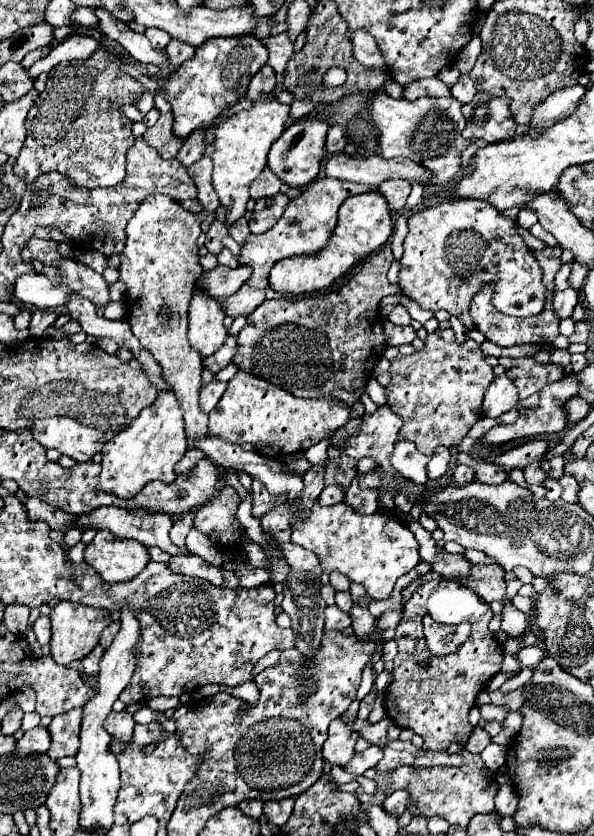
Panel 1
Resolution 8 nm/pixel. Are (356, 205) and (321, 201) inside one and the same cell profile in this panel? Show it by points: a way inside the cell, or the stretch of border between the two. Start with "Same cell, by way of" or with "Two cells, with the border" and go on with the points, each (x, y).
Two cells, with the border (315, 256), (321, 254), (326, 245), (329, 245), (329, 240), (332, 238), (332, 233), (337, 225), (340, 205), (352, 195), (377, 190)

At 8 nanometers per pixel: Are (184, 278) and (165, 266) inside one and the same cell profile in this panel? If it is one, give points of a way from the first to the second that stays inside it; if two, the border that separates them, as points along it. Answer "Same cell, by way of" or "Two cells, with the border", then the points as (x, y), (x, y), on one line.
Same cell, by way of (178, 267)

